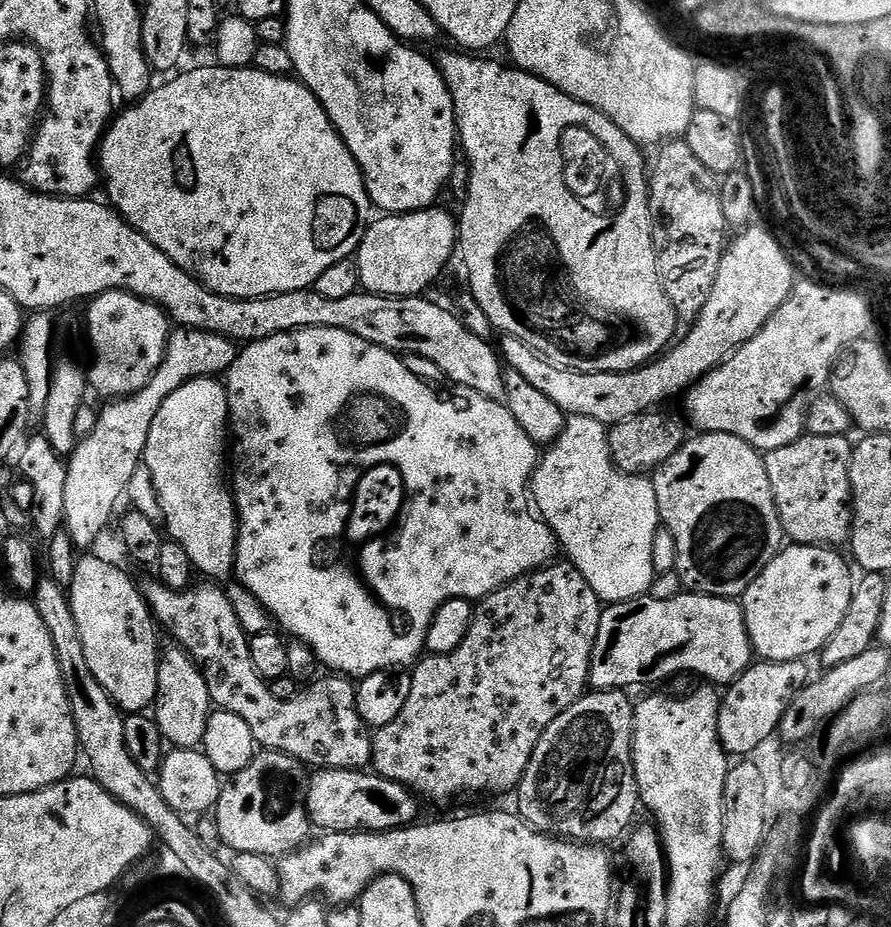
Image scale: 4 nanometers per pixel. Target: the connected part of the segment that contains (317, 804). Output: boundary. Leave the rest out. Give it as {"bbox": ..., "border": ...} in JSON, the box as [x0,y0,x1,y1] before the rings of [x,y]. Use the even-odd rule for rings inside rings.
{"bbox":[302,768,417,833],"border":[[[325,768],[313,771],[311,776],[303,789],[302,803],[313,829],[320,831],[321,828],[321,833],[393,832],[395,828],[406,828],[417,823],[417,801],[408,789],[392,780],[368,770],[351,768]]]}

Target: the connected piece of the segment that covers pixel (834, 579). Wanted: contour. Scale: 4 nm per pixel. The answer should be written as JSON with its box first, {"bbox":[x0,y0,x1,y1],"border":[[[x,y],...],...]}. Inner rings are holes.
{"bbox":[742,544,854,664],"border":[[[812,544],[787,547],[773,555],[762,574],[742,593],[744,626],[753,653],[770,664],[808,660],[815,652],[823,653],[830,634],[842,626],[842,618],[850,610],[854,587],[853,581],[848,581],[849,561],[844,561],[839,551]]]}

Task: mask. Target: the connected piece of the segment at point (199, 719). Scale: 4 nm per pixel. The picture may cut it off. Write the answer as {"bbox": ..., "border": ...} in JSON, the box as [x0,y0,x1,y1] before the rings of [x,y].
{"bbox":[154,650,210,750],"border":[[[182,650],[168,652],[159,657],[158,678],[154,689],[154,708],[156,716],[154,723],[160,730],[160,735],[172,743],[176,750],[196,750],[204,743],[206,726],[210,715],[208,687],[200,669],[193,664]]]}

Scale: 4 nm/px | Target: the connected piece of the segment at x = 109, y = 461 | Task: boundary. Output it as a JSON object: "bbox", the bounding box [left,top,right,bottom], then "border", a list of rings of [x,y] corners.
{"bbox":[62,327,237,549],"border":[[[177,327],[169,335],[164,357],[148,379],[148,384],[130,396],[105,403],[108,405],[99,409],[94,430],[90,430],[90,434],[77,443],[76,449],[67,457],[64,469],[62,522],[77,549],[91,549],[98,534],[113,523],[112,507],[119,502],[120,496],[122,500],[136,469],[141,467],[150,426],[158,410],[162,410],[162,402],[166,402],[166,398],[170,398],[170,394],[186,382],[216,378],[227,373],[237,355],[237,345],[225,336]]]}

